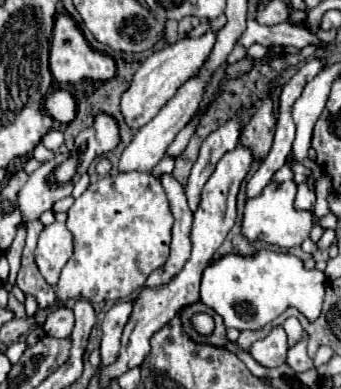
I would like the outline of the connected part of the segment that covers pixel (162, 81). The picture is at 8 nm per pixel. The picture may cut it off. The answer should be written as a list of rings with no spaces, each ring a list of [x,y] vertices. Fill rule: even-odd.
[[[219,16],[219,18],[211,20],[211,24],[213,24],[213,30],[209,34],[205,34],[201,38],[177,40],[173,46],[167,46],[167,48],[163,48],[159,52],[153,52],[139,66],[139,70],[135,72],[129,88],[121,96],[121,114],[125,118],[125,124],[133,132],[141,130],[161,110],[161,106],[177,92],[177,88],[201,68],[203,60],[207,58],[207,54],[211,52],[211,48],[215,44],[215,32],[225,24],[225,16]]]

